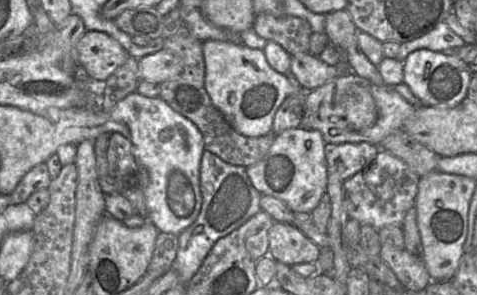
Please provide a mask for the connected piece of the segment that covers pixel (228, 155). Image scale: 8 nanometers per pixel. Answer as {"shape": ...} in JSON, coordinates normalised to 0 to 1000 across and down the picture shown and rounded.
{"shape":[[[382,98],[365,119],[344,125],[342,163],[377,193],[384,241],[371,264],[335,285],[335,329],[363,373],[400,407],[415,431],[426,461],[428,502],[486,559],[518,566],[549,542],[574,481],[577,454],[566,447],[543,464],[512,461],[499,451],[449,359],[428,285],[430,203],[423,139]]]}

